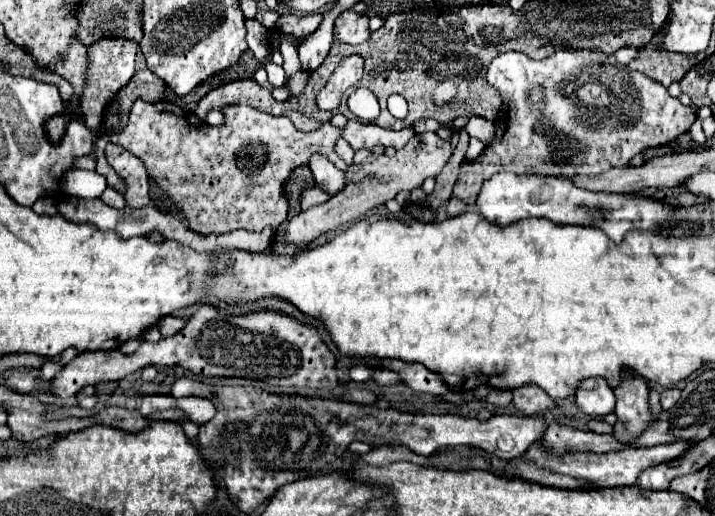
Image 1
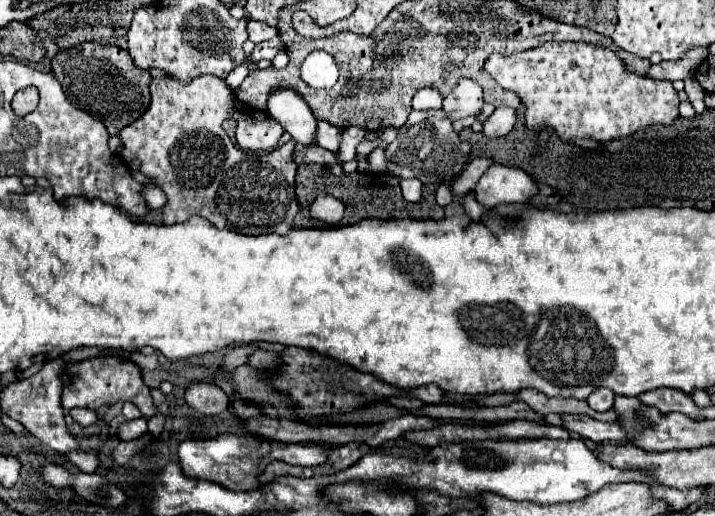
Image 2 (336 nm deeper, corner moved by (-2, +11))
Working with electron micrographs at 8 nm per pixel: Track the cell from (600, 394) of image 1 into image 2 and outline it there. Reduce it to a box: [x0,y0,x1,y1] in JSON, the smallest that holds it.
[587,388,615,412]

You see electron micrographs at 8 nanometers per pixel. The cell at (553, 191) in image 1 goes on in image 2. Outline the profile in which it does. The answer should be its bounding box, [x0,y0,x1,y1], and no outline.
[475,164,537,208]

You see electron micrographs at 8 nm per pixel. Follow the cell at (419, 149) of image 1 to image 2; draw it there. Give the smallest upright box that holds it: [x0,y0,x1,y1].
[443,78,483,120]

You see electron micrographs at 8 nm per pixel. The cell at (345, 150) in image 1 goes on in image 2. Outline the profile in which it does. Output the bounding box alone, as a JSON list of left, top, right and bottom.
[315,120,341,152]

